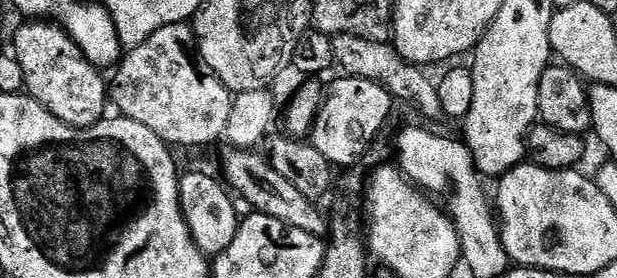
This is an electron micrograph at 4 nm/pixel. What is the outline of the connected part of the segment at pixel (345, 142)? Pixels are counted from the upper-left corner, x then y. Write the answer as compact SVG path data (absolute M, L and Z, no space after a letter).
M341 77L341 80L330 91L328 88L327 94L324 96L321 111L318 113L316 121L313 122L311 132L312 145L315 149L319 149L319 153L323 153L323 157L327 157L327 161L333 164L334 168L356 168L353 166L360 159L364 160L374 144L378 142L377 134L384 129L385 122L388 121L389 114L393 111L393 106L395 106L395 100L392 95L387 93L387 89L383 89L383 85L366 79Z

